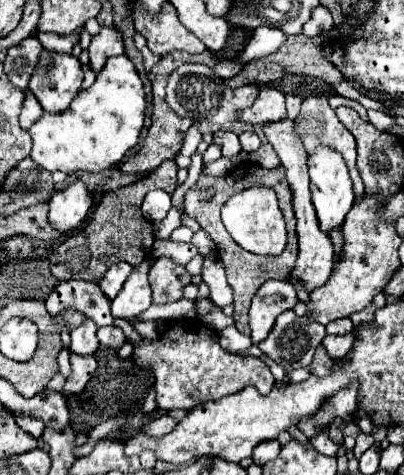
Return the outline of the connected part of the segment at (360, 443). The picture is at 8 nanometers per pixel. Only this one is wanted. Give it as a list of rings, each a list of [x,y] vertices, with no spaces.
[[[373,428],[373,432],[371,434],[359,434],[357,436],[357,444],[355,444],[355,448],[353,448],[353,452],[355,452],[355,458],[361,458],[361,454],[367,450],[367,448],[371,448],[371,444],[375,444],[375,442],[379,442],[383,438],[383,434],[379,434],[379,428]]]

